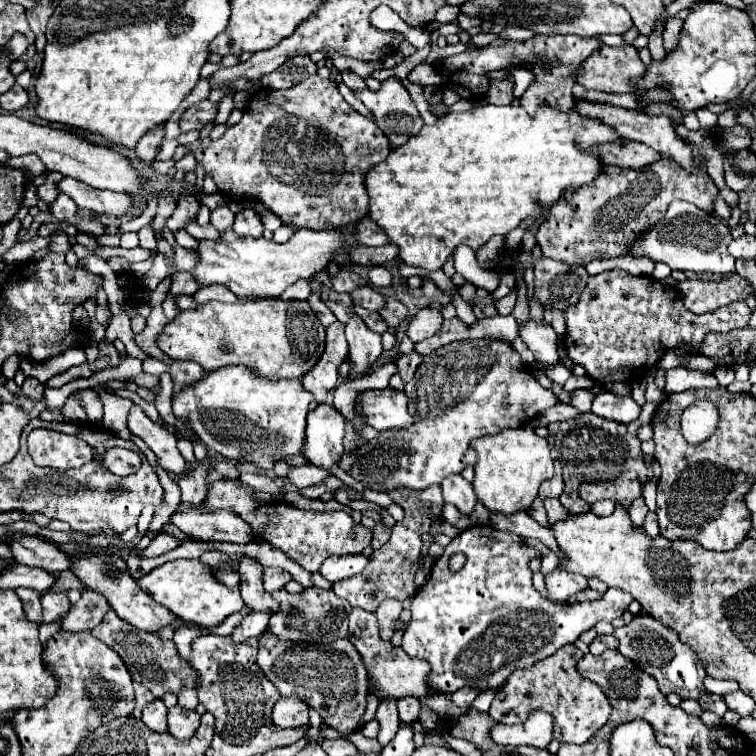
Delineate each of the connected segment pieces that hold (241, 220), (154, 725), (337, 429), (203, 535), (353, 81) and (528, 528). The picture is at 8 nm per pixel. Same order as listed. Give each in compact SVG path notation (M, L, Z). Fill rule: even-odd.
M245 208L245 210L241 210L241 212L235 214L233 230L237 230L237 234L241 234L241 236L261 238L261 234L263 234L263 224L261 224L261 220L259 220L259 216L257 216L255 210Z
M153 700L143 708L141 718L153 732L167 732L167 708L161 700Z
M321 404L307 414L305 426L305 450L301 452L313 466L321 466L337 476L341 482L357 490L364 499L364 488L339 468L339 458L343 454L343 432L345 418L329 404Z
M197 508L183 510L173 512L169 522L193 540L235 542L235 544L247 544L253 540L247 522L243 522L229 510L215 510L215 512L199 512Z
M343 70L341 76L343 76L343 82L345 82L353 92L355 92L355 90L363 90L363 88L367 88L365 80L363 80L361 76L357 76L355 72L351 72L351 70Z
M517 512L517 514L491 514L491 526L497 530L509 530L521 538L537 538L541 540L549 550L553 550L559 558L559 562L565 562L561 558L561 550L557 550L557 542L553 538L553 530L539 526L527 512Z

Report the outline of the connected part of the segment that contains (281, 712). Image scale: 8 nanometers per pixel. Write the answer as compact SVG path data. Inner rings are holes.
M281 698L273 706L271 720L279 728L297 728L309 724L309 706L297 698Z

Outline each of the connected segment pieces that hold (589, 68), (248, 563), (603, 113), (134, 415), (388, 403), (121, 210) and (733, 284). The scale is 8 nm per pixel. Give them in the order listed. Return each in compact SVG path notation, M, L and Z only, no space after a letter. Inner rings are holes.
M601 46L591 54L581 68L573 72L573 80L591 90L603 92L631 92L631 82L645 72L637 48L625 46Z
M243 556L239 560L239 576L241 576L241 598L245 606L251 608L251 612L271 612L277 614L277 600L263 588L261 576L263 576L263 566L257 564L255 560Z
M575 100L575 108L577 108L579 114L585 114L587 118L601 118L601 122L605 122L607 126L613 126L613 130L617 130L617 134L621 134L623 138L643 142L643 144L651 146L653 150L671 156L677 164L681 164L687 170L693 170L697 166L693 162L693 156L691 156L689 146L685 144L683 138L679 138L675 134L673 122L667 116L647 116L647 114L641 114L639 110L629 110L629 108L609 106L609 104L597 104L597 102L587 102L587 100Z
M133 406L127 416L129 430L139 436L159 458L159 464L171 472L173 476L181 476L185 470L189 470L189 464L183 460L183 456L177 450L177 438L163 426L153 422L139 406Z
M393 388L361 392L361 414L365 414L367 426L375 430L405 428L413 424L407 412L405 392Z
M61 178L57 182L57 190L69 194L69 198L73 198L73 202L79 208L87 208L101 216L123 218L123 214L127 214L133 208L129 194L111 192L111 190L93 190L83 182L77 182L75 178Z
M729 274L719 282L711 280L685 280L677 284L677 290L685 302L685 308L697 314L713 312L729 302L745 302L747 294L755 294L751 282L739 274Z

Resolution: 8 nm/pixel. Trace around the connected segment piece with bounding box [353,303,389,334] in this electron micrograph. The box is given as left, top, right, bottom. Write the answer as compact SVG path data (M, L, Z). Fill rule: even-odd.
M353 304L355 313L360 316L366 326L373 332L382 334L388 330L388 326L378 312L370 312L358 304Z

